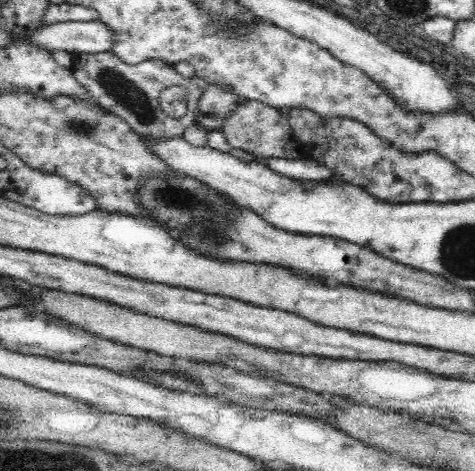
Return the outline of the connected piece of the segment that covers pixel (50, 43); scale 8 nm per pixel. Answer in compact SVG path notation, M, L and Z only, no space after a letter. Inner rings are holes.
M100 19L42 25L24 40L50 52L64 49L72 54L110 52L113 48L113 33Z

